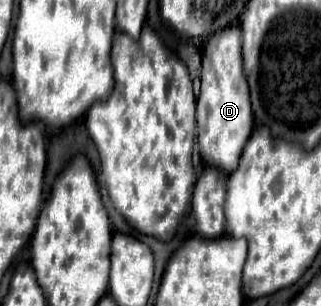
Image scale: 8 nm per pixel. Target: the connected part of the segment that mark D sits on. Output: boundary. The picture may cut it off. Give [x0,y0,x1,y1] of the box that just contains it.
[197,23,255,173]

